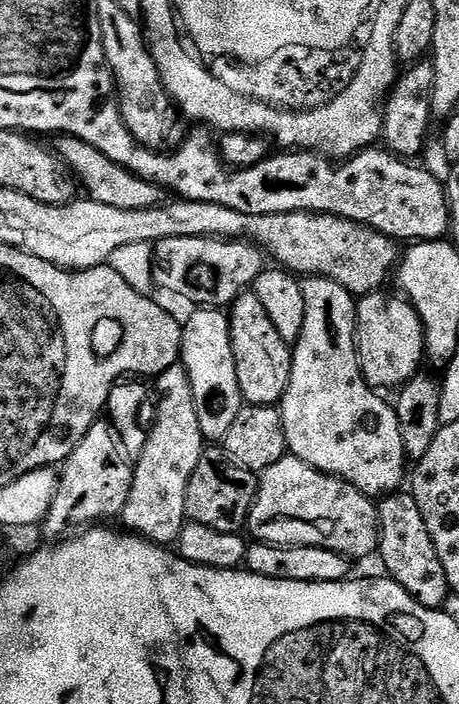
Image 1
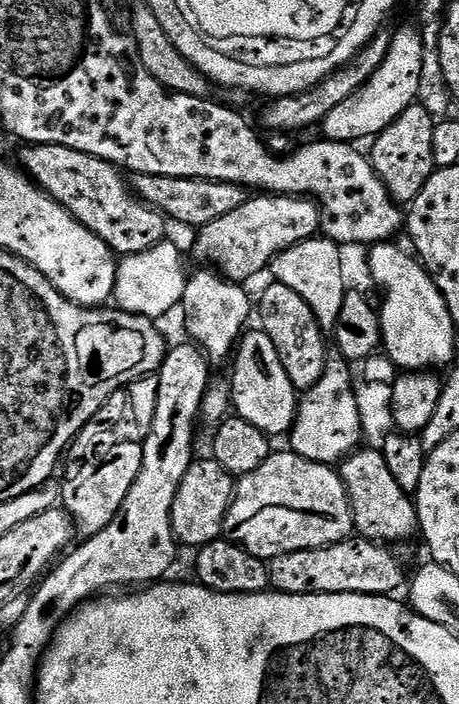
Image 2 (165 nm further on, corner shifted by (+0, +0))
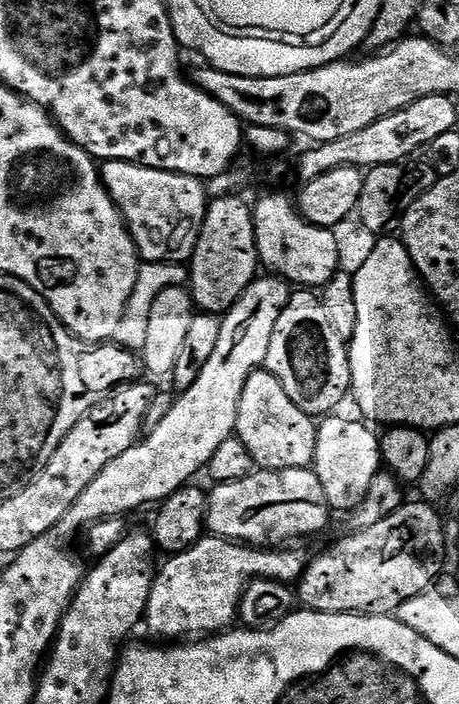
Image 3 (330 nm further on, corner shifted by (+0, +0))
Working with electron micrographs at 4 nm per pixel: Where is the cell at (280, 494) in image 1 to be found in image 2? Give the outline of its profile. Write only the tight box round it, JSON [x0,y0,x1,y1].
[223,450,353,562]

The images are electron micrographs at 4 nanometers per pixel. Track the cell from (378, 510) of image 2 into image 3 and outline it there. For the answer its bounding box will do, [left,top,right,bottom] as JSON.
[311,414,382,513]

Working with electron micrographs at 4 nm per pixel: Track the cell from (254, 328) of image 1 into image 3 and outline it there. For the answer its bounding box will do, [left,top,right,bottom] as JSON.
[235,370,316,472]

